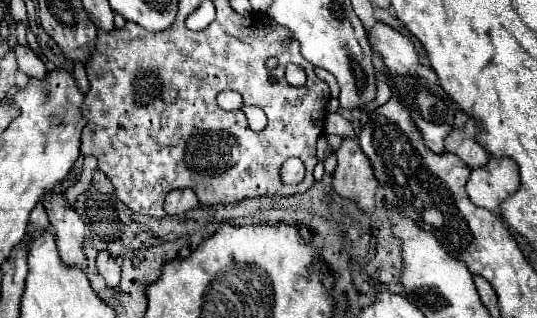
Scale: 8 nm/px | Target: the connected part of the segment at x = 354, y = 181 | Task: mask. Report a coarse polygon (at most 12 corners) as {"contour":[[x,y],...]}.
{"contour":[[345,138],[333,190],[373,212],[377,180],[359,144]]}

